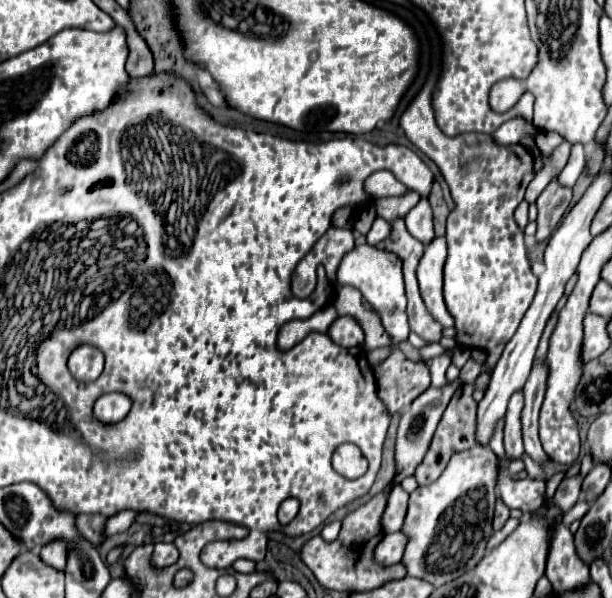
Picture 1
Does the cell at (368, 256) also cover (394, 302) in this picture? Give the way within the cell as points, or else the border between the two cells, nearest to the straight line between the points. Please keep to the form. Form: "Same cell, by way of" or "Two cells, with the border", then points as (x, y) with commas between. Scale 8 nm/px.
Same cell, by way of (384, 290)

